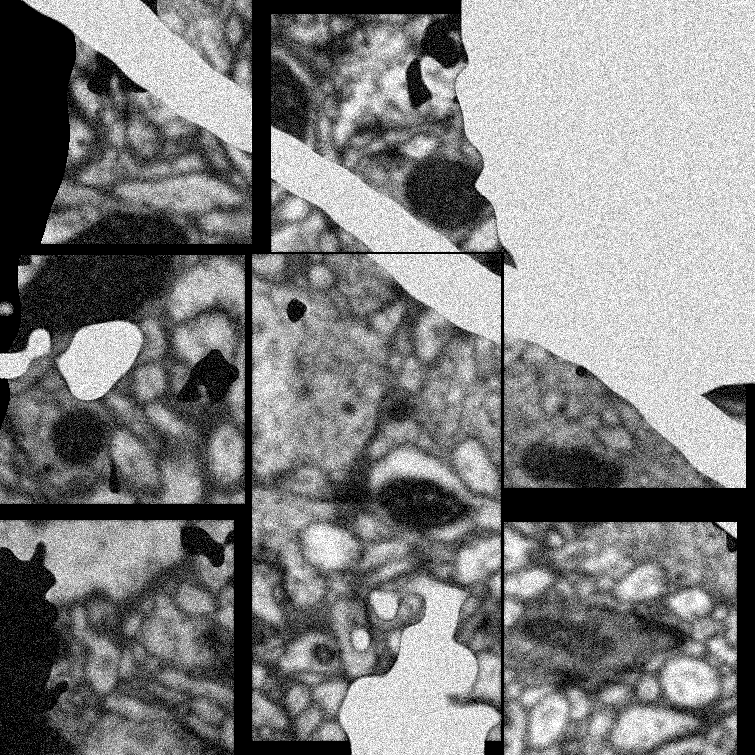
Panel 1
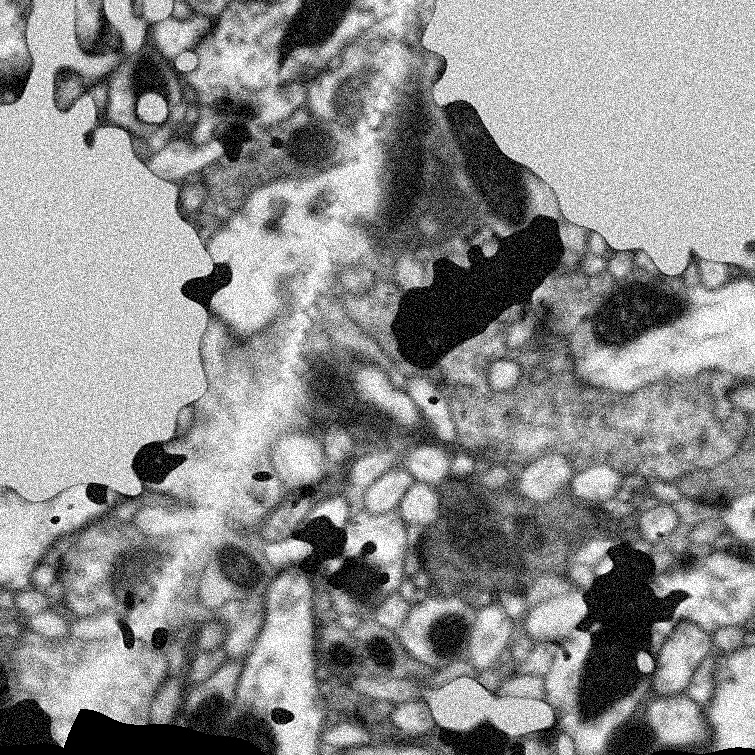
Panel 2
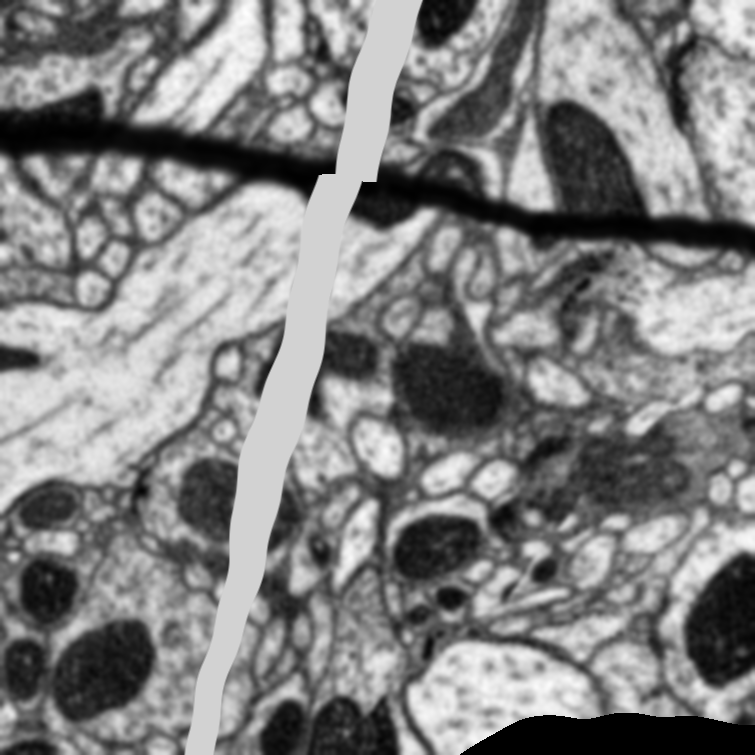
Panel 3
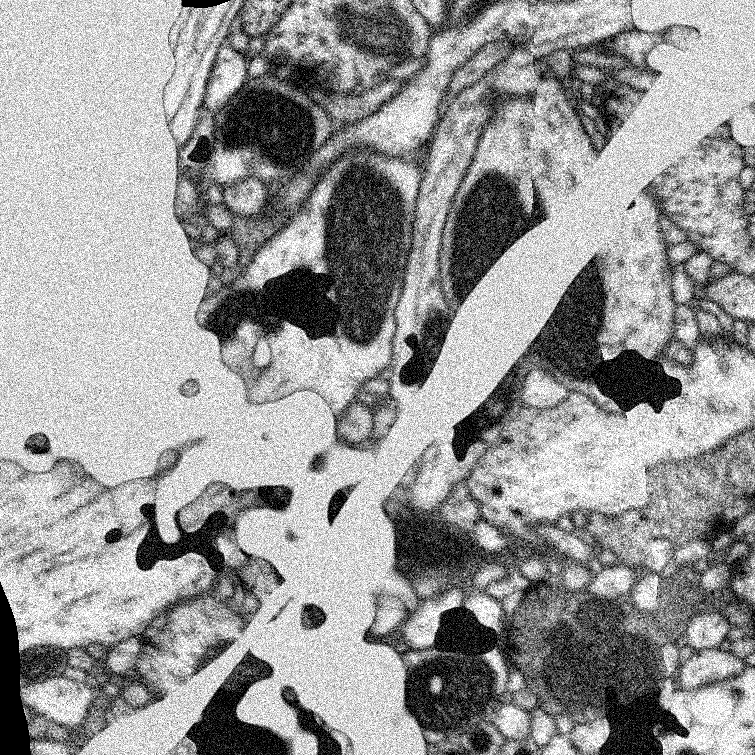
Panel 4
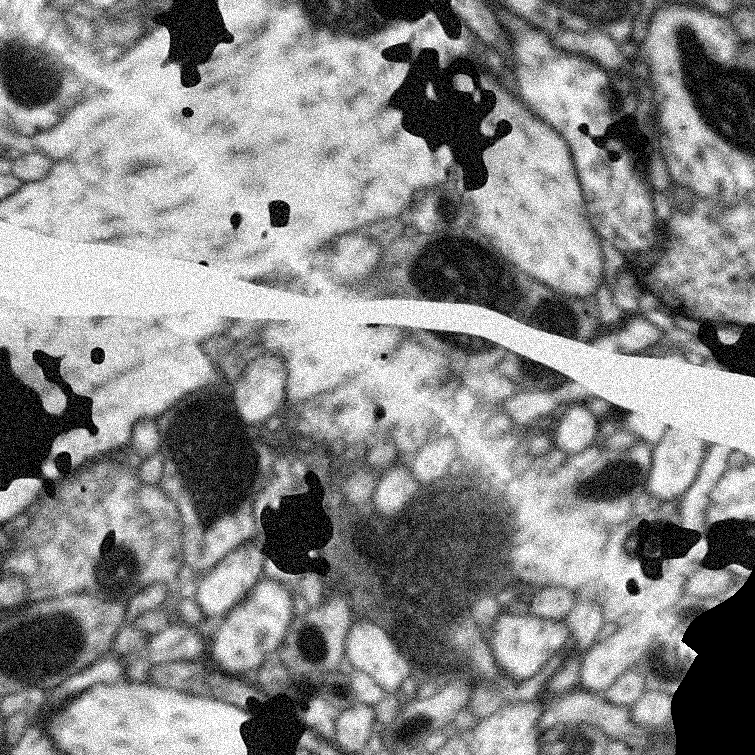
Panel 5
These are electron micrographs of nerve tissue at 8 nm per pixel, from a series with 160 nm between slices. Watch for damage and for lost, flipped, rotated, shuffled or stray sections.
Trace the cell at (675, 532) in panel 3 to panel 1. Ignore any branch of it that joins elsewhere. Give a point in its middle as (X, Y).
(644, 729)

